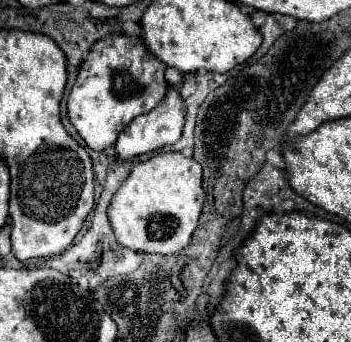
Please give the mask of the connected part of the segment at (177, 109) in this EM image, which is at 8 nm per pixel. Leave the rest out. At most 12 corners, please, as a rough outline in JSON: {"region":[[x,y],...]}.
{"region":[[180,90],[134,118],[116,140],[118,158],[146,154],[182,136]]}

